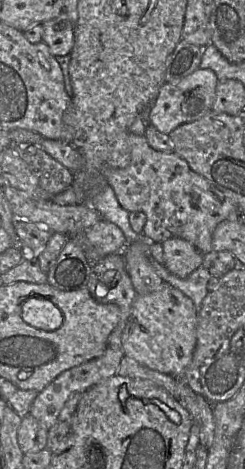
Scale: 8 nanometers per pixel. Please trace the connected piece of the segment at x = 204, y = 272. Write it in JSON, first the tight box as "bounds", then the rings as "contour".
{"bounds":[152,260,212,310],"contour":[[[152,260],[152,265],[163,282],[170,284],[189,297],[197,310],[200,310],[203,299],[208,294],[207,284],[212,275],[204,266],[198,267],[187,278],[181,279],[170,273],[163,264]]]}

